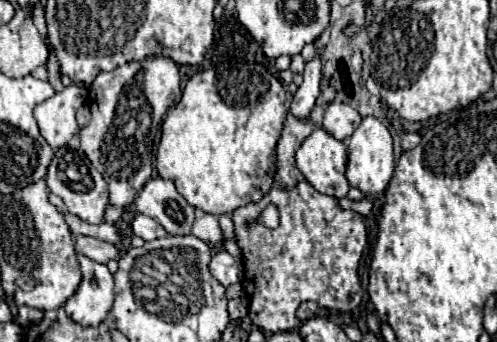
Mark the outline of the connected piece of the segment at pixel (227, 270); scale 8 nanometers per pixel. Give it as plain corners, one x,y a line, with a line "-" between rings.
220,250
218,254
212,256
212,262
210,262
210,272
212,276
224,284
226,288
234,282
238,282
238,264
236,260
226,252
226,250

